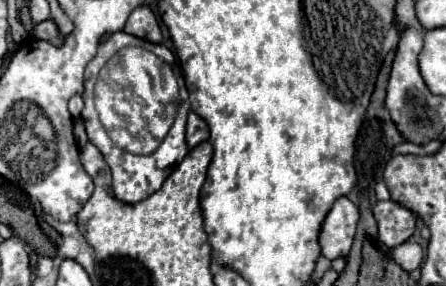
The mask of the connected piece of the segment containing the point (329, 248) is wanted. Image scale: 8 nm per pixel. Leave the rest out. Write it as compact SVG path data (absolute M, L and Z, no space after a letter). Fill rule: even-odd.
M341 197L335 201L333 209L325 217L325 223L321 227L321 251L327 259L339 259L347 257L351 251L355 227L359 221L359 209L353 205L347 197Z

